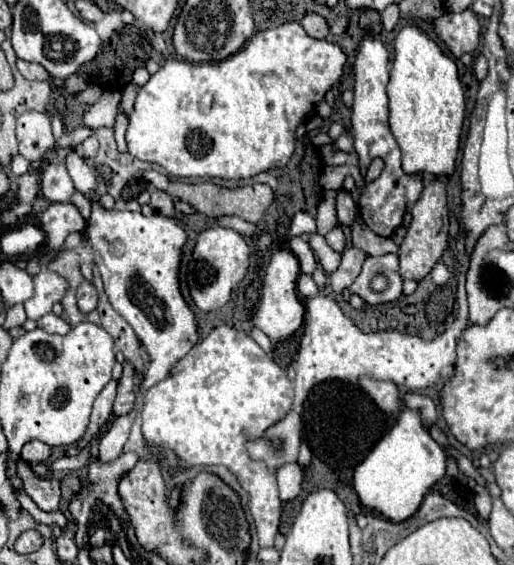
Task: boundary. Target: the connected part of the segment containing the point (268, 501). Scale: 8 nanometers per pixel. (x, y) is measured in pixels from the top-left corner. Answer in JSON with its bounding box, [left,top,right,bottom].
[143,327,293,547]

